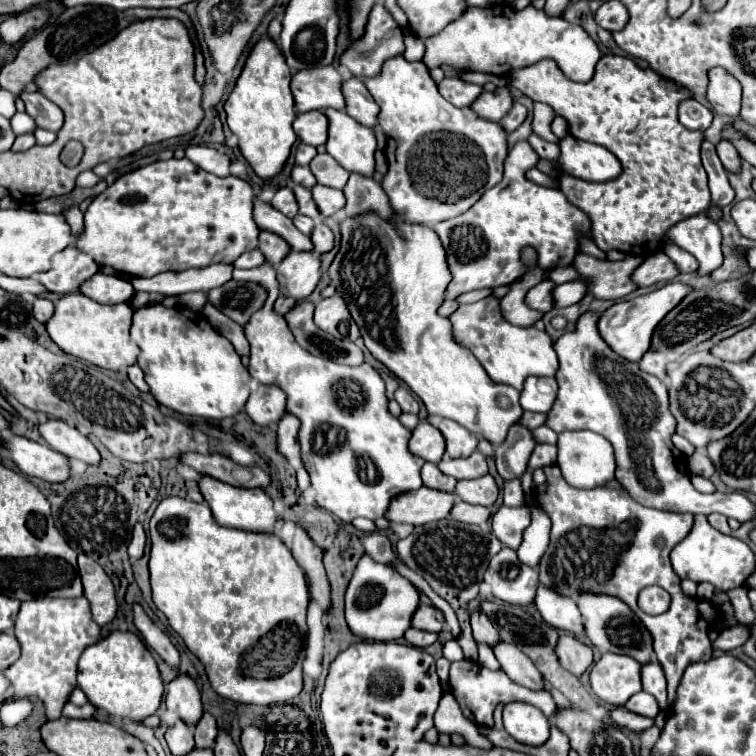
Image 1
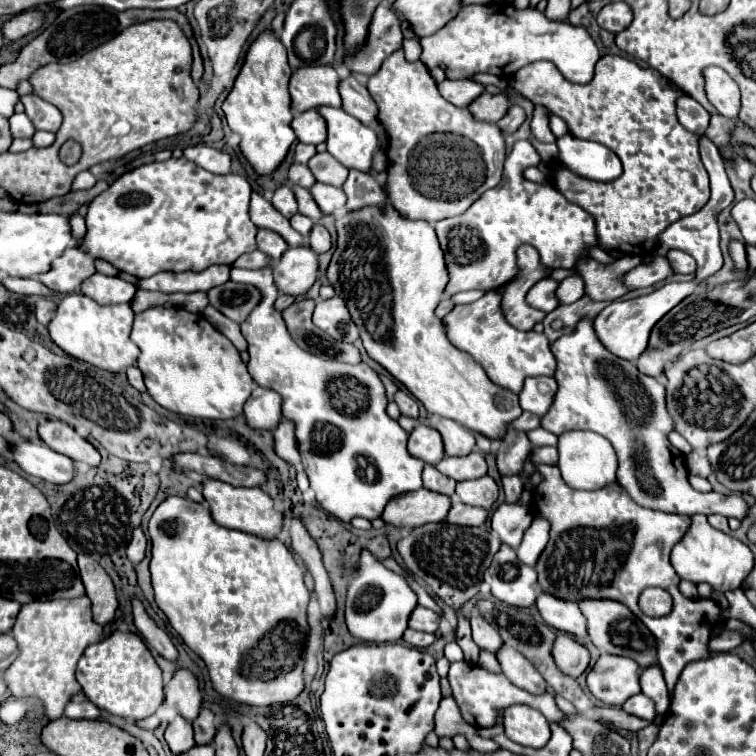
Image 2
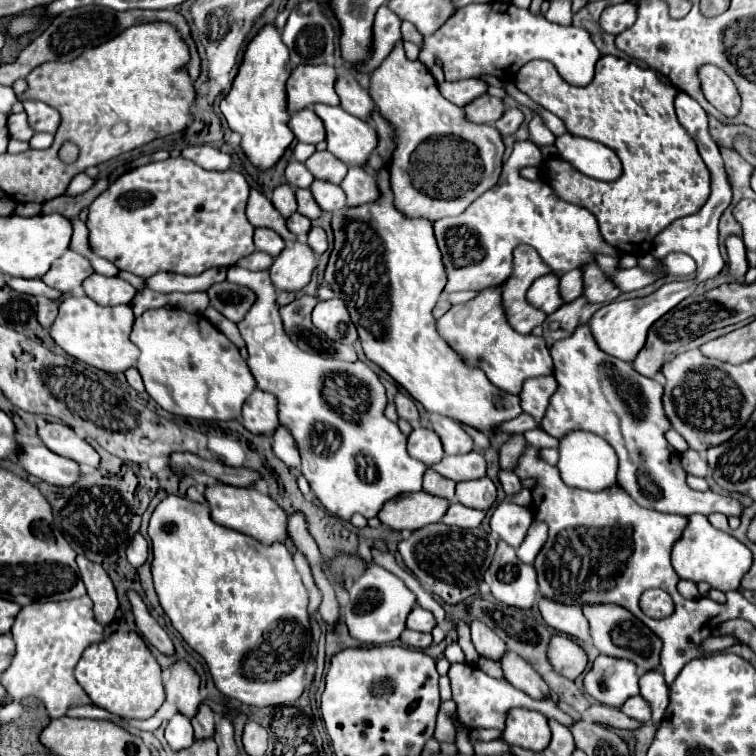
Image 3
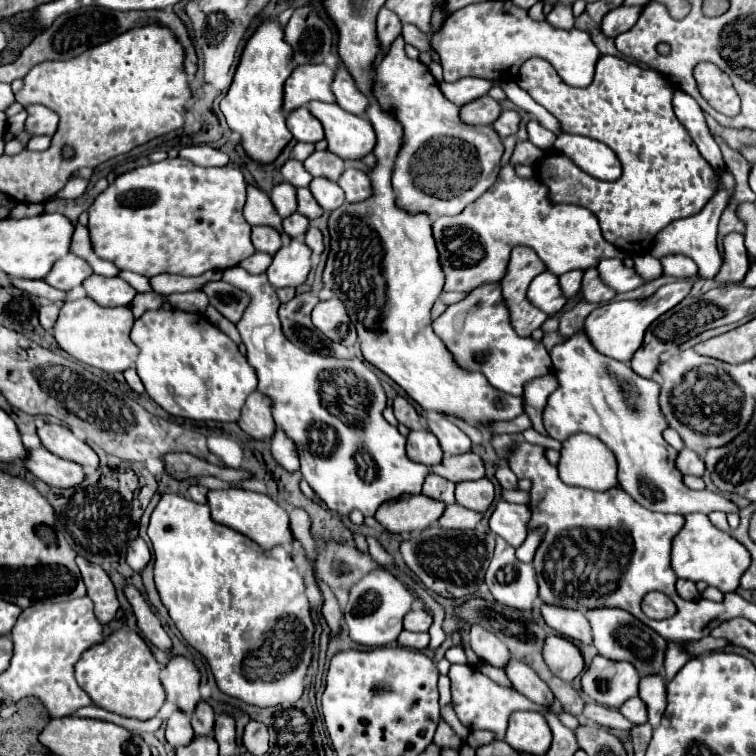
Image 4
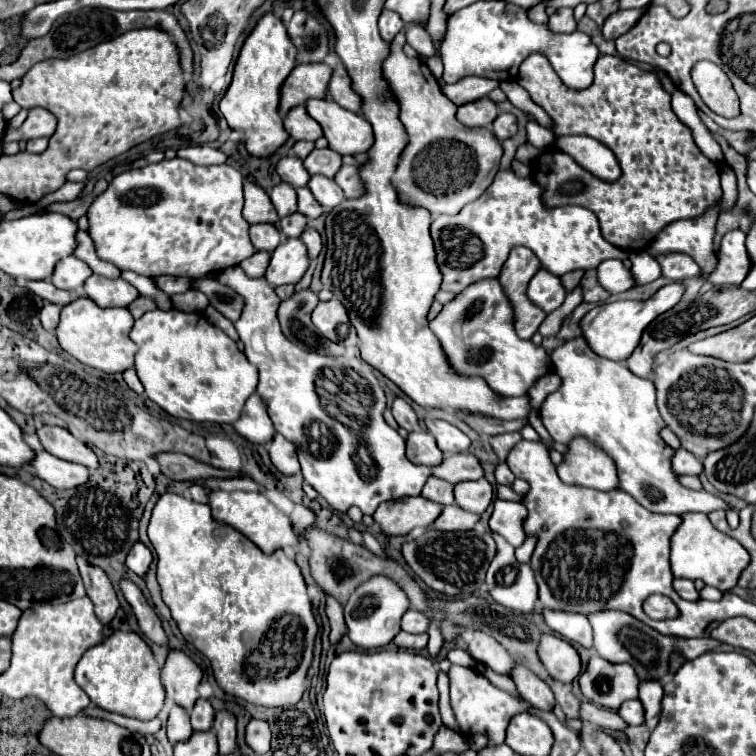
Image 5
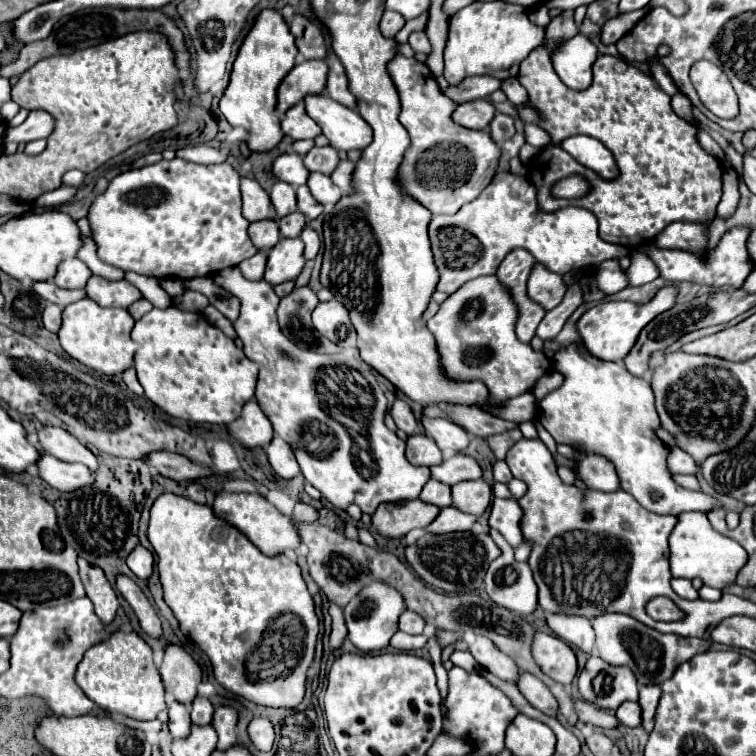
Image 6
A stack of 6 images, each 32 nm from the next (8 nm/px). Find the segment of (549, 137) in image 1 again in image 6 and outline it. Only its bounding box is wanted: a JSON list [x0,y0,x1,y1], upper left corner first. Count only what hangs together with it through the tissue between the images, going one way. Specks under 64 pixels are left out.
[526,126,548,148]

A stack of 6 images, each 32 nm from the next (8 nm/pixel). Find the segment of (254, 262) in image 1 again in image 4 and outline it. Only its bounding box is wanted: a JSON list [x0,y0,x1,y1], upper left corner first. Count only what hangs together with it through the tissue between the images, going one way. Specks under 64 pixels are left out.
[240,252,272,274]

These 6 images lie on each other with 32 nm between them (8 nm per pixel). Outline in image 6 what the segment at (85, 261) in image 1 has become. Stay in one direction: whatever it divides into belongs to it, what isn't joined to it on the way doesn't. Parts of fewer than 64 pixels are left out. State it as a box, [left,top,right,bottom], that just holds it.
[54,258,92,288]

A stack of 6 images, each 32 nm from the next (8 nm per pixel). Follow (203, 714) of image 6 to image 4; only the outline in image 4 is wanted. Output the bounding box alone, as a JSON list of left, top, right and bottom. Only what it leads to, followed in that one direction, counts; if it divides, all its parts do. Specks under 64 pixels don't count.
[192,700,214,734]

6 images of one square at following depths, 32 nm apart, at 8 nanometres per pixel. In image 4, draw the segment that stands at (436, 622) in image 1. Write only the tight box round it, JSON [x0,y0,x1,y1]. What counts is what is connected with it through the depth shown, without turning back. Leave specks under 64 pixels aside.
[404,610,432,632]

